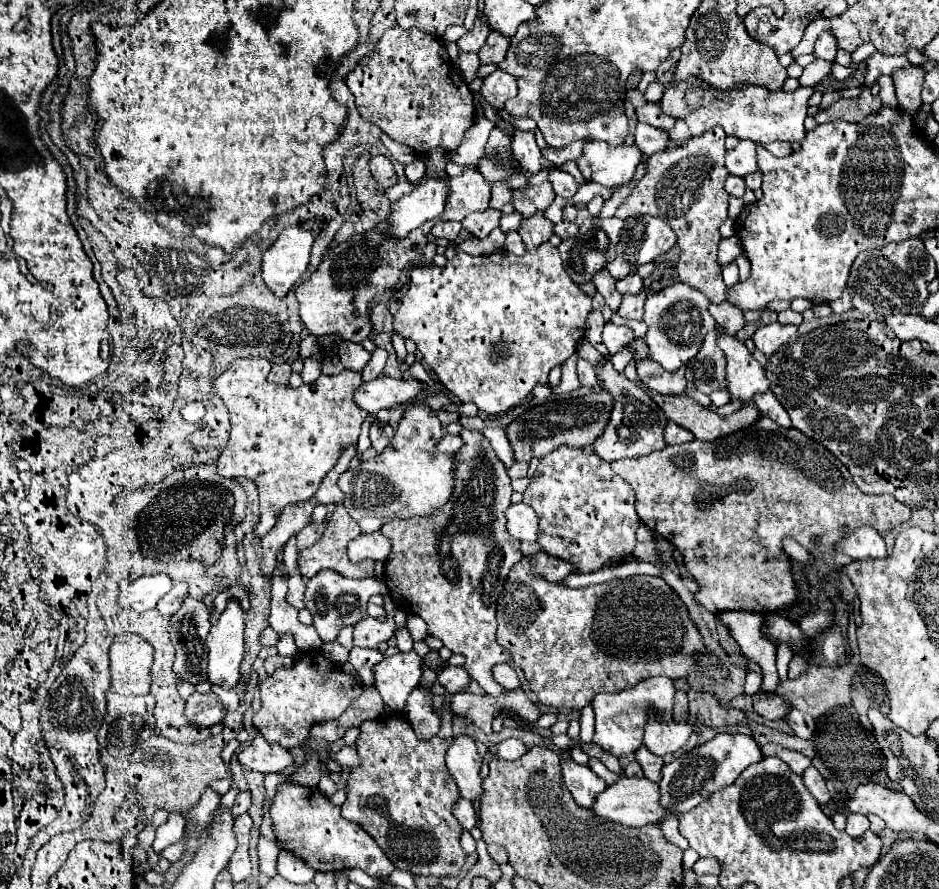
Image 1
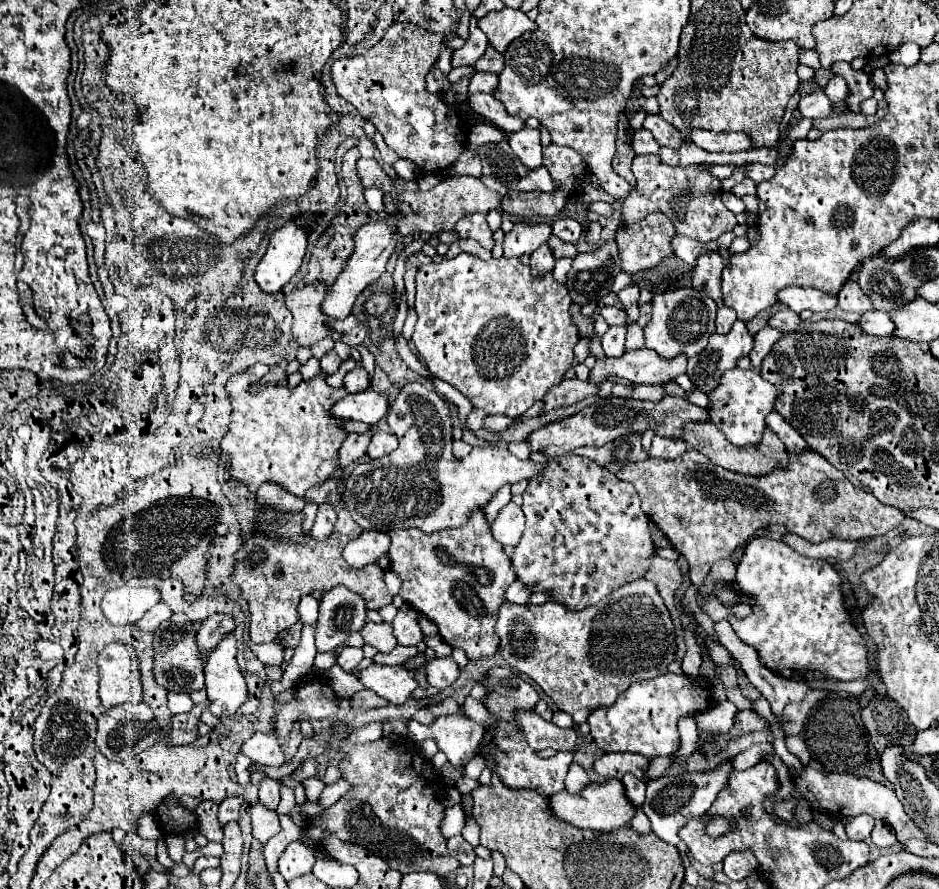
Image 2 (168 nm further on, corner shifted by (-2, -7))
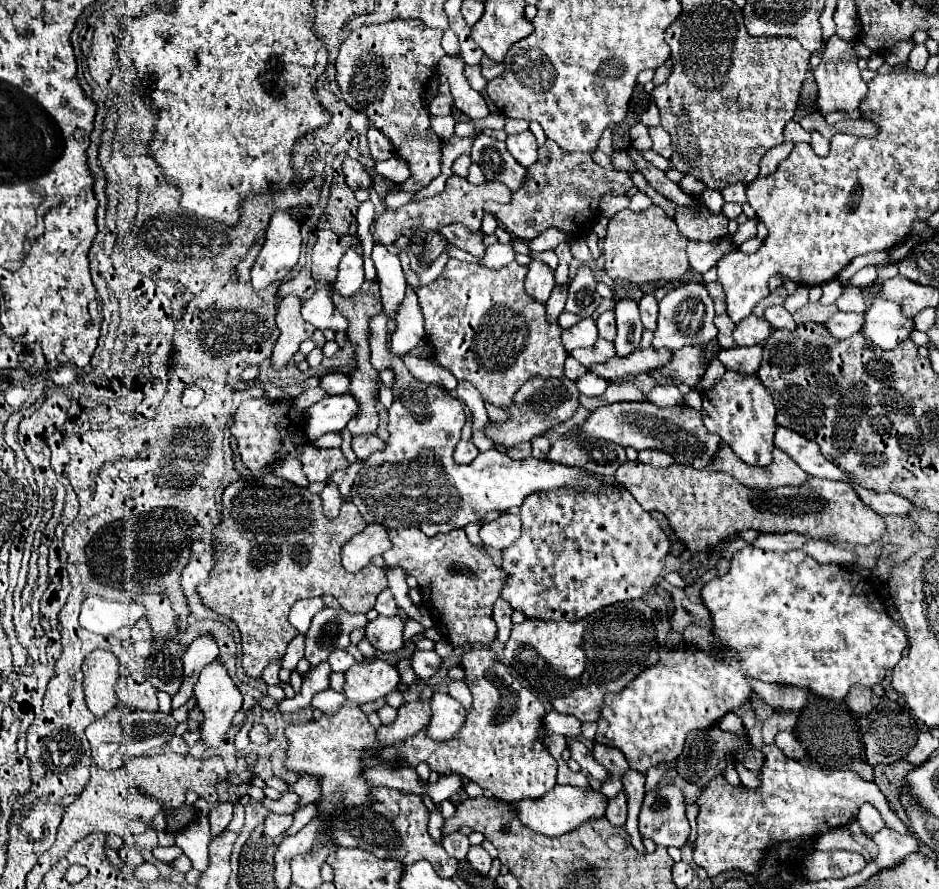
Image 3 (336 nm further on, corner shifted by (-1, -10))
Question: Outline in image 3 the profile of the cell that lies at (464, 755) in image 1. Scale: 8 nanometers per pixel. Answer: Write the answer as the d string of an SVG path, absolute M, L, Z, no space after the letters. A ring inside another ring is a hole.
M434 692L430 698L430 706L432 706L432 718L428 734L438 742L446 742L462 728L466 710L458 700L454 700L444 692Z

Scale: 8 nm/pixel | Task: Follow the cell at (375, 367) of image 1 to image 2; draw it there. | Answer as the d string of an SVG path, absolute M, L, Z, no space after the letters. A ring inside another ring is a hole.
M357 367L357 369L353 369L351 373L347 373L343 385L345 385L345 389L347 389L349 393L361 393L361 391L369 389L369 385L371 385L369 381L371 381L369 373L367 373L363 367Z

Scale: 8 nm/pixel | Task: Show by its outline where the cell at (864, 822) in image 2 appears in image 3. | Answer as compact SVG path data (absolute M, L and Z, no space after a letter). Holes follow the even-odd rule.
M868 802L860 806L860 812L858 812L856 820L860 822L860 826L862 826L862 830L864 830L866 834L874 834L874 832L878 832L878 830L884 828L882 816L880 816L878 810L876 810L874 806L870 806Z

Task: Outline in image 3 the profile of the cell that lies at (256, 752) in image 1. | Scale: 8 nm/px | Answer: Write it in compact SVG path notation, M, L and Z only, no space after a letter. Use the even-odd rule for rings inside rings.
M254 724L252 730L250 730L250 742L256 742L260 746L264 746L270 738L268 738L268 728L264 724Z

